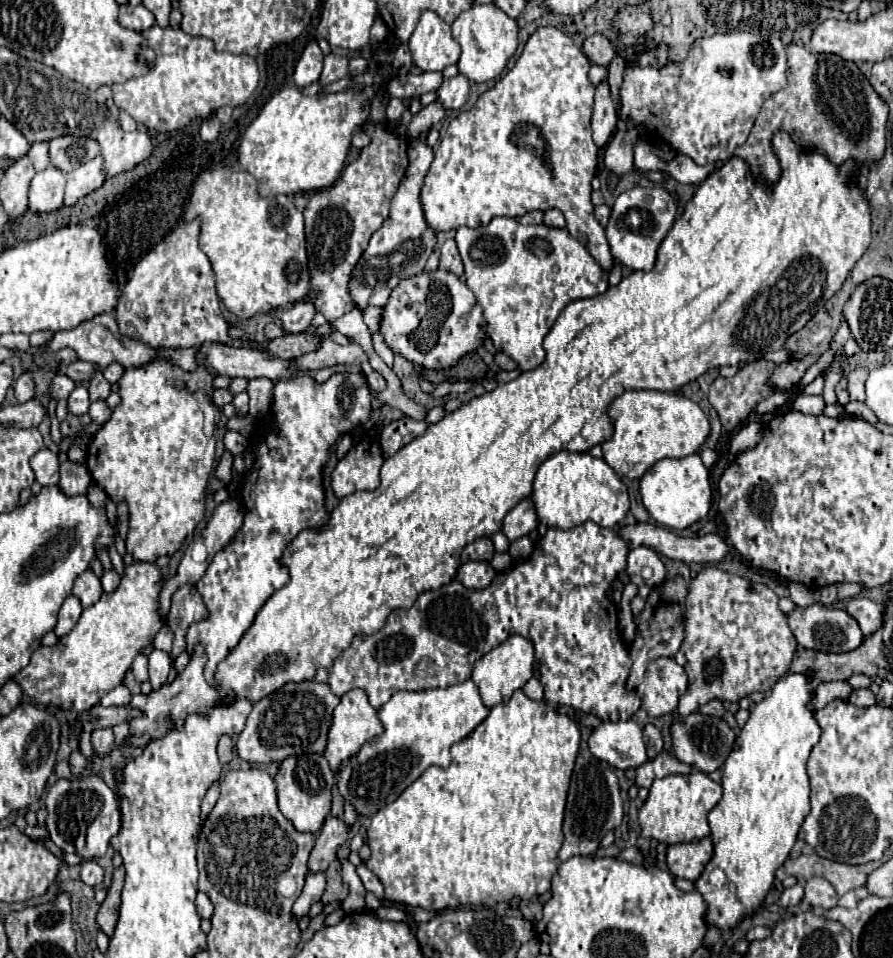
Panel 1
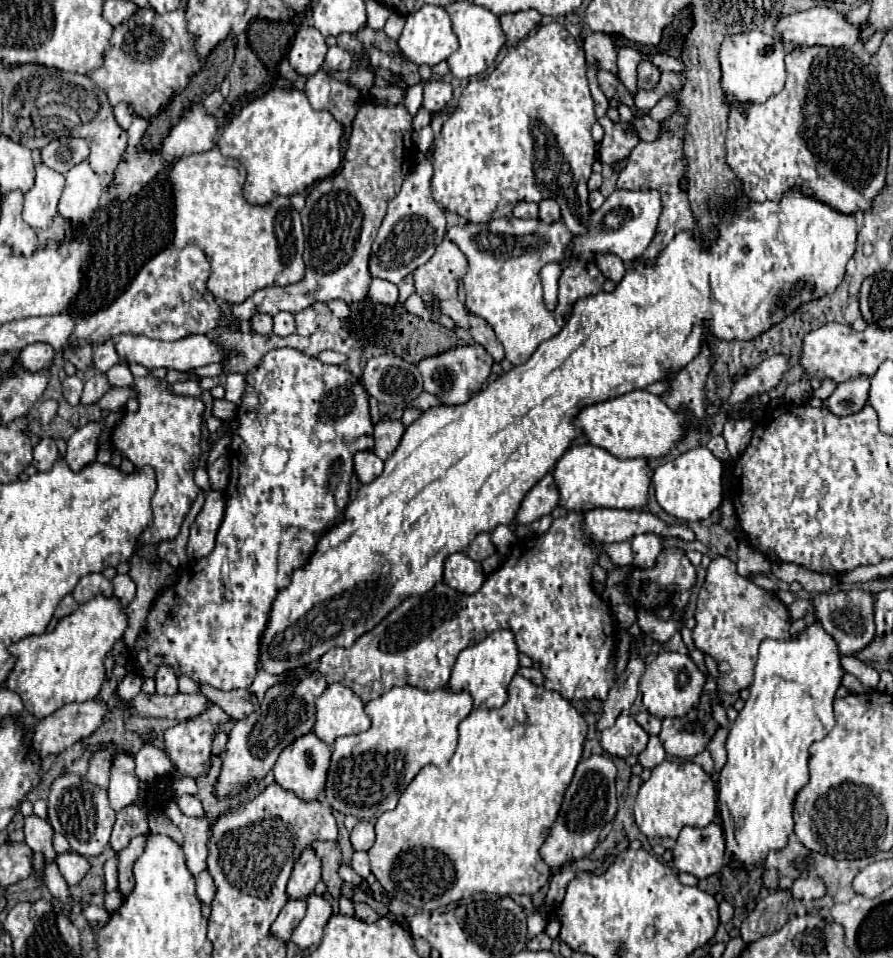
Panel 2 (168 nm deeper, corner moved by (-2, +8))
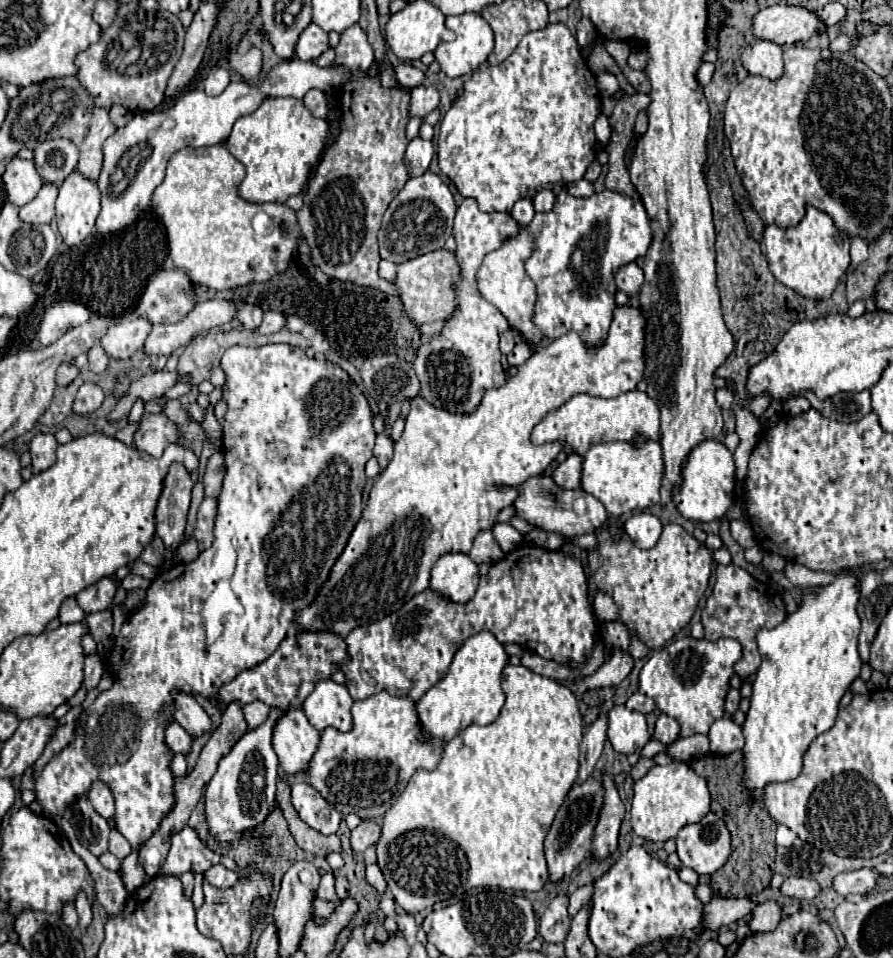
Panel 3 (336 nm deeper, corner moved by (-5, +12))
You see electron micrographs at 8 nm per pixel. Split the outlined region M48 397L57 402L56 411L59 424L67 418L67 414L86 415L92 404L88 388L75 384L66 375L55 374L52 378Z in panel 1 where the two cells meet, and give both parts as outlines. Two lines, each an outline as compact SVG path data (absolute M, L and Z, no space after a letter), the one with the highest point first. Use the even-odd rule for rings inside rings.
M55 374L52 378L48 397L57 402L56 411L59 424L63 423L69 414L69 394L75 389L76 384L66 375Z
M76 384L75 389L69 394L68 409L73 415L86 415L92 404L88 388L85 385Z

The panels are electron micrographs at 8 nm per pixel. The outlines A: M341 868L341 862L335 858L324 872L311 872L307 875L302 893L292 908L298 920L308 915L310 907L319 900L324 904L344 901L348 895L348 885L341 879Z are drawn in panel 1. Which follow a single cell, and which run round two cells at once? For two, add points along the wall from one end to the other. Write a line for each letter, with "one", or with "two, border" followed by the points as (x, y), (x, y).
A: two, border (324, 872), (325, 887), (320, 900)

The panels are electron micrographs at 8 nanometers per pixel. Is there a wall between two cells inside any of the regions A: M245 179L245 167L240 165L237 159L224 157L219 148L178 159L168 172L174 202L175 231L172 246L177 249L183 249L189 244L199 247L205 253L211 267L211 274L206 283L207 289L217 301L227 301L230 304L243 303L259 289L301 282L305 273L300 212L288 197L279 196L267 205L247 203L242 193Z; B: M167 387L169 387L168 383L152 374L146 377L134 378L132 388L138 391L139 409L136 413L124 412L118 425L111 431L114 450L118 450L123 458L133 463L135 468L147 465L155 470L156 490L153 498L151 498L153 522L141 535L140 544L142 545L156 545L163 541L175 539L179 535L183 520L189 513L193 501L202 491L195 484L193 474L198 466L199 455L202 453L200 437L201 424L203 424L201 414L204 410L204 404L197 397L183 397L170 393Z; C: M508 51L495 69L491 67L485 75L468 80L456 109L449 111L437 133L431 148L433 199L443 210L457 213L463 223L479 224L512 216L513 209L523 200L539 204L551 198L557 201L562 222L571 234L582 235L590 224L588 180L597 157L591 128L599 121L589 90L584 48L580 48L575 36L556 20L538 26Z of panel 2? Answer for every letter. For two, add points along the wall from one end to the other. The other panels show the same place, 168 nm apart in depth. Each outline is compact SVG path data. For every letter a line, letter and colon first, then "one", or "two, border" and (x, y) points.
A: one
B: one
C: one

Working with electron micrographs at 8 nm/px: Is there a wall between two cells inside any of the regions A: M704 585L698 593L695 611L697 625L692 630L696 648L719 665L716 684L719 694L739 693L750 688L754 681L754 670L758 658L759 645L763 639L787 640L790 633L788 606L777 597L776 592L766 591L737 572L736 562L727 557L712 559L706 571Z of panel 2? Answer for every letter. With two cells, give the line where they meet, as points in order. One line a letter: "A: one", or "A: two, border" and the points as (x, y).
A: one

